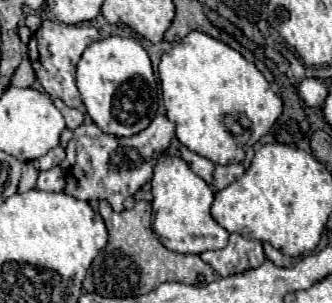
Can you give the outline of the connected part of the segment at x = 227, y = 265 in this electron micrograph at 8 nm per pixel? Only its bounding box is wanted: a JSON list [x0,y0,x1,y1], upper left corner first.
[200,234,266,276]

